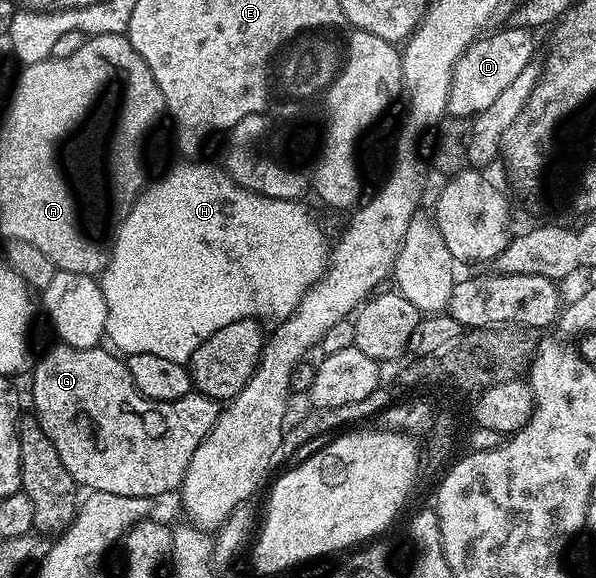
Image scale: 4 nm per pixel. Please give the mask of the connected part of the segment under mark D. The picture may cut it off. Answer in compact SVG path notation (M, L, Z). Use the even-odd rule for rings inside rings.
M515 24L509 26L509 30L500 28L487 36L477 38L470 49L456 62L448 97L449 115L468 118L480 114L490 107L490 104L494 103L494 100L509 88L510 84L521 75L522 70L532 62L536 54L536 42L532 39L533 31Z

